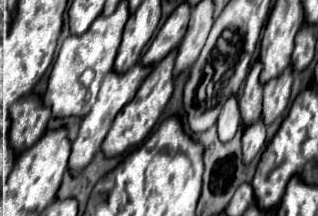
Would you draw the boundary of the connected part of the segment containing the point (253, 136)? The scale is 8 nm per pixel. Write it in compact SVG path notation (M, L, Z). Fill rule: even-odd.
M259 119L253 125L247 125L243 131L243 159L245 163L249 163L257 153L261 153L261 149L265 147L265 123Z

